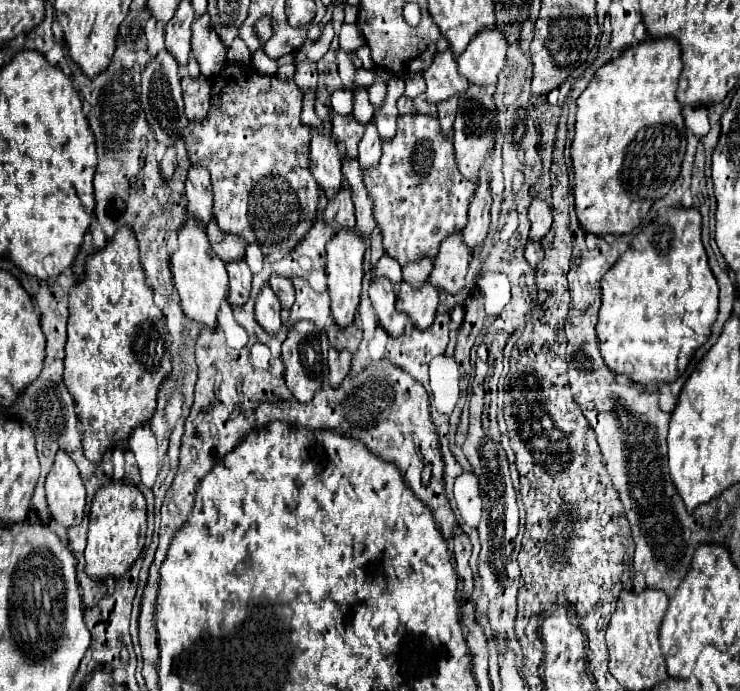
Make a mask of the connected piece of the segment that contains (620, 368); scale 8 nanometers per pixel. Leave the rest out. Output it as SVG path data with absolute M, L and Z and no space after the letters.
M676 206L676 208L668 208L664 214L660 214L654 222L650 222L646 226L646 230L642 230L640 234L634 236L630 248L624 252L624 256L606 272L606 276L602 278L600 286L602 286L602 306L600 306L600 316L598 316L598 326L596 326L596 334L598 334L598 340L600 340L600 354L606 362L606 366L616 372L616 374L624 374L628 378L632 378L634 382L646 386L646 384L662 384L662 382L674 382L688 366L692 354L696 352L698 346L702 346L708 336L710 336L710 328L716 320L716 314L718 314L718 280L716 276L712 274L710 266L708 266L708 256L706 256L706 250L704 250L704 244L702 244L702 216L698 212L698 208L682 208L682 206Z

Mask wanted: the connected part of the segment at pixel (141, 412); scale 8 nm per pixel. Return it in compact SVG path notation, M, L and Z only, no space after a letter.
M122 226L104 248L96 250L86 260L84 280L70 288L70 318L68 342L64 360L64 384L76 400L76 410L84 426L84 456L100 462L106 448L122 444L132 428L144 424L156 408L158 384L168 376L172 356L166 348L166 326L160 308L154 304L152 290L144 284L144 268L138 256L138 240L132 228Z

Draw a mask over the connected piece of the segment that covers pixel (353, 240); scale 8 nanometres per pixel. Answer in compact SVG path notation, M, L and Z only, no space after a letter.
M340 230L326 246L326 274L328 274L328 290L330 290L330 308L334 322L340 328L348 328L360 304L360 290L362 290L362 276L364 276L364 250L366 244L358 236L356 230Z

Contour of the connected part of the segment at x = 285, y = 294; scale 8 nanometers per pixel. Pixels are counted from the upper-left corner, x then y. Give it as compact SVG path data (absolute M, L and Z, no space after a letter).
M272 276L270 278L270 288L278 296L280 306L284 310L290 310L292 304L294 304L294 286L292 286L292 282L288 278L282 278L282 276Z

